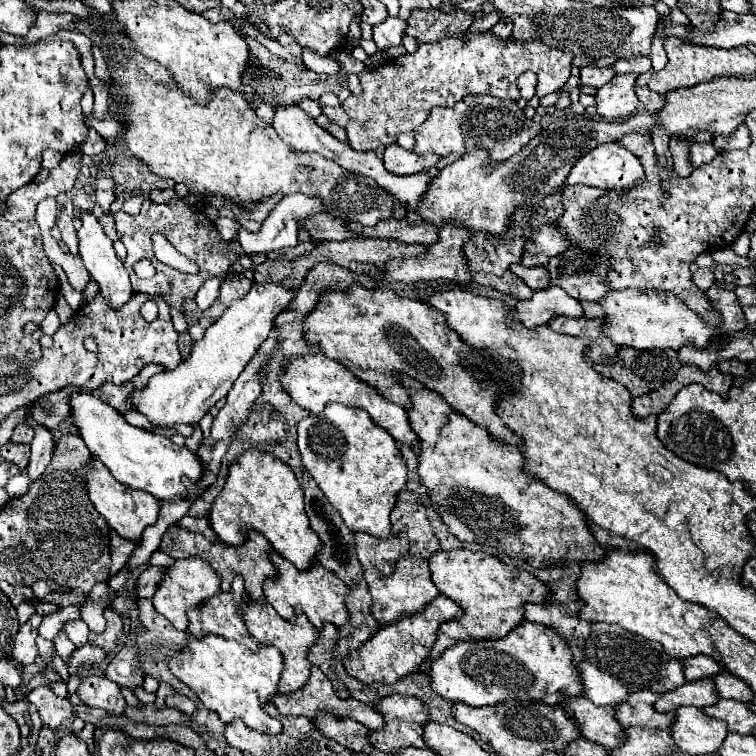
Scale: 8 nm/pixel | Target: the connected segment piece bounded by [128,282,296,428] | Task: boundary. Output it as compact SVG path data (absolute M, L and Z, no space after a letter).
M254 282L250 292L232 302L226 312L206 330L204 338L192 346L190 356L184 358L174 372L154 374L148 386L142 390L132 390L128 400L132 402L134 410L144 414L158 428L172 428L174 424L198 424L200 418L228 394L248 360L268 338L274 318L292 302L294 296L296 290L288 290L272 282Z

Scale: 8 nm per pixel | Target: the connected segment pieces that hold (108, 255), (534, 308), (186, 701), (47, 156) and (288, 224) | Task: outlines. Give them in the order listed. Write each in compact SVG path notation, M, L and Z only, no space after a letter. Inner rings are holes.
M82 212L80 220L82 220L82 228L78 230L78 240L80 240L80 256L84 260L84 266L90 272L90 278L98 282L100 294L104 296L108 306L120 308L134 294L132 286L130 286L128 272L126 272L124 264L118 260L118 256L114 252L114 246L112 246L112 240L104 234L102 224L98 222L98 218L92 212Z
M548 286L544 290L536 290L530 300L520 300L514 308L514 314L508 316L508 322L520 322L524 328L534 330L536 326L544 326L556 314L580 318L582 306L562 288Z
M173 694L165 699L165 703L168 707L176 708L182 713L192 715L196 710L196 705L193 701L181 694Z
M44 150L42 154L42 168L56 168L56 164L62 160L62 154L60 152L54 152L54 150Z
M304 194L284 196L274 206L258 232L248 232L244 228L238 232L238 244L242 246L246 256L268 254L274 250L296 246L296 222L318 212L324 212L320 198L308 198Z

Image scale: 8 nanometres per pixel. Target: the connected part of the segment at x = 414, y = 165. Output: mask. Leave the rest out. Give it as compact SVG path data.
M390 144L382 156L386 170L398 176L408 176L408 174L418 174L422 170L430 170L436 162L436 154L414 154L410 150L400 148L398 144Z

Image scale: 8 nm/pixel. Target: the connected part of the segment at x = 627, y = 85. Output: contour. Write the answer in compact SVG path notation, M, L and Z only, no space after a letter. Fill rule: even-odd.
M616 74L596 92L596 112L604 120L618 120L636 114L638 96L634 92L638 74Z

